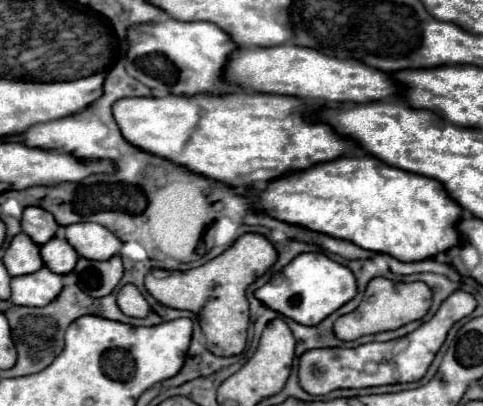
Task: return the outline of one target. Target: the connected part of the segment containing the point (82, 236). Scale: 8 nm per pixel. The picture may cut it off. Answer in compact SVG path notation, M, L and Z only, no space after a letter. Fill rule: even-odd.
M98 223L68 225L64 235L80 257L88 257L92 261L106 261L108 257L118 255L122 247L122 241Z

